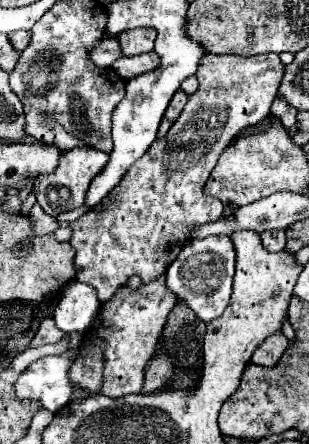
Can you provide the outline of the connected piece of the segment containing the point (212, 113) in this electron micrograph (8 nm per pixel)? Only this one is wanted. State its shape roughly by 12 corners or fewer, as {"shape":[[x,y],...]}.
{"shape":[[206,54],[162,140],[70,222],[106,304],[224,204],[202,188],[270,114],[278,54]]}

